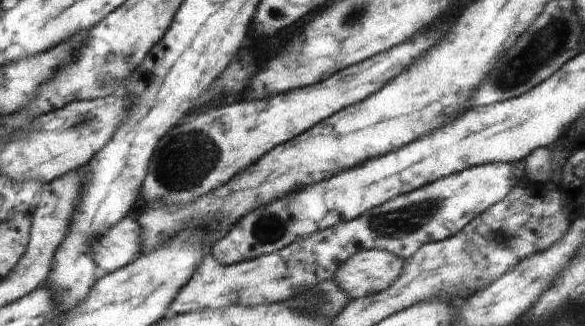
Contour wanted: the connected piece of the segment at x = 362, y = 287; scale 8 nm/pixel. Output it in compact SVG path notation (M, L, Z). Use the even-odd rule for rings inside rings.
M378 249L358 251L340 265L334 280L349 294L349 298L357 299L388 288L402 274L404 265L405 259L388 251Z

